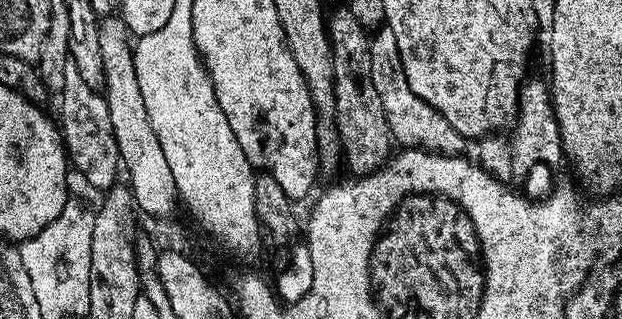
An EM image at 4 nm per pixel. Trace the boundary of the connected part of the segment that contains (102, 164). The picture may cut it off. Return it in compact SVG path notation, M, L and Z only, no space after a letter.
M67 63L64 67L64 87L59 100L61 101L58 126L71 166L76 167L90 186L99 191L109 189L117 182L116 175L118 169L120 173L121 157L105 96L88 87L80 79L76 67Z

